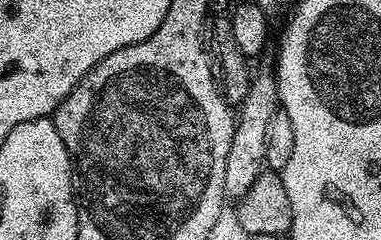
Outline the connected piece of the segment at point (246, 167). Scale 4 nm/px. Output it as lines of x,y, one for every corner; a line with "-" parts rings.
255,72
250,79
248,95
244,95
242,104
236,113
232,143
228,147
228,159
224,159
223,194
227,198
241,199
246,190
256,183
259,174
264,171
266,156
264,155
264,139
268,132
268,119
279,108
278,79
273,72

